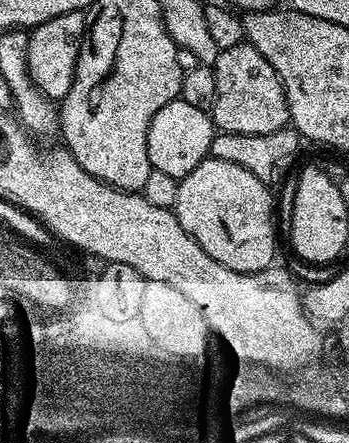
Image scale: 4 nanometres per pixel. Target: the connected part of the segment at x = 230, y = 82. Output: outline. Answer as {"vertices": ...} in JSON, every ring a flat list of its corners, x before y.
{"vertices":[[248,42,221,49,212,67,216,78,216,98,212,109,215,129,232,134,272,134,272,130,280,130,290,124,290,111,282,80,276,70,272,70,264,54,260,54,260,50,256,50]]}

